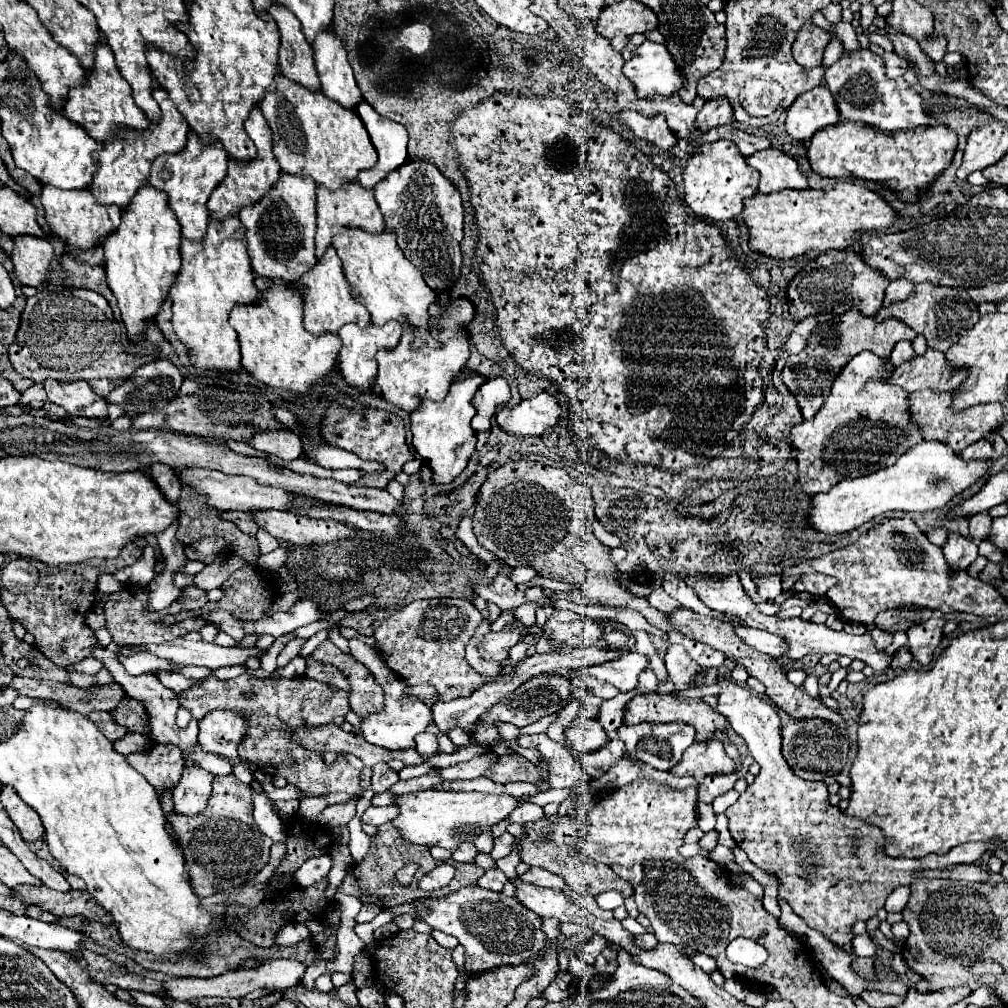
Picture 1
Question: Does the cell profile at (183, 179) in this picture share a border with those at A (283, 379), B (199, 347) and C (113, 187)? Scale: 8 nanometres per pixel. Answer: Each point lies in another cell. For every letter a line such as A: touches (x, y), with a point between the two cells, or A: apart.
A: apart
B: touches (202, 237)
C: touches (167, 154)

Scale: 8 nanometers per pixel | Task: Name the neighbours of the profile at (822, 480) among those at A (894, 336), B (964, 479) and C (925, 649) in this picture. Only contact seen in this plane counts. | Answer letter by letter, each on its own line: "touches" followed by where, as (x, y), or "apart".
A: touches (838, 375)
B: touches (839, 482)
C: apart

